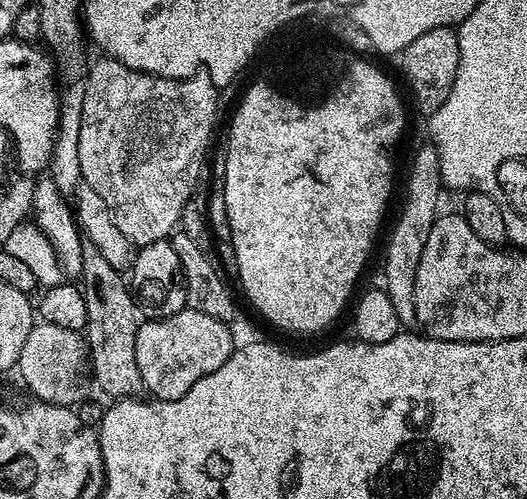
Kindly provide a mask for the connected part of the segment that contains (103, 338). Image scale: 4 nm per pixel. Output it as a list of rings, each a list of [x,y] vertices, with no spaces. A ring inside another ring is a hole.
[[[84,243],[82,249],[81,287],[85,294],[85,310],[89,310],[85,339],[94,383],[96,380],[100,390],[108,392],[111,398],[138,397],[138,392],[142,393],[144,386],[141,370],[137,370],[135,353],[135,335],[141,323],[135,297],[128,281],[113,266],[109,266],[108,260],[98,252],[97,246]]]

